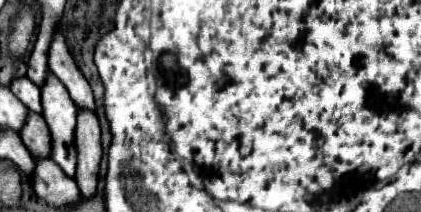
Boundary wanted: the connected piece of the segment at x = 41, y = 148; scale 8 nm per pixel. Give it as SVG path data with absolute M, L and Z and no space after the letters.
M29 113L29 121L25 123L25 129L21 129L21 139L29 153L37 159L49 159L51 155L51 133L45 123L45 119L37 113Z

